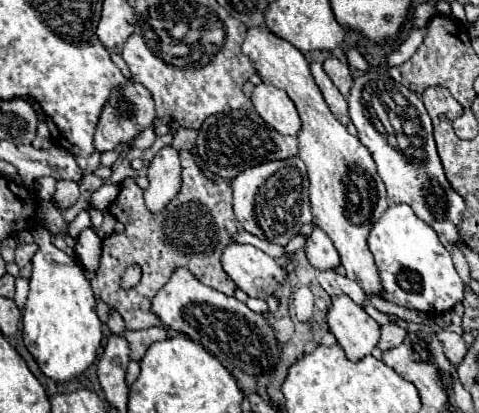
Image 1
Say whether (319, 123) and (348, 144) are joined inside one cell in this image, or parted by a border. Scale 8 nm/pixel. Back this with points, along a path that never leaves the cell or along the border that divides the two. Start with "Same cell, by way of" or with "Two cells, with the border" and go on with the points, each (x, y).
Same cell, by way of (333, 136)

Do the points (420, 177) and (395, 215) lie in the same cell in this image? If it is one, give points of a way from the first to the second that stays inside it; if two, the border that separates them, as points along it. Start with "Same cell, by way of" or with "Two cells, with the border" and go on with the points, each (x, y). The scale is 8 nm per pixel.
Two cells, with the border (390, 202), (410, 205), (415, 215), (425, 221), (427, 225), (430, 225), (437, 232), (442, 242), (449, 248)

